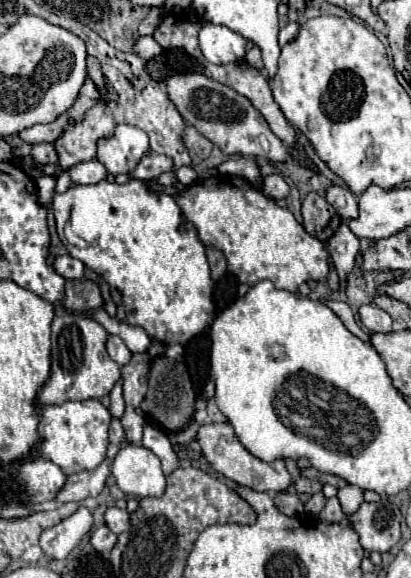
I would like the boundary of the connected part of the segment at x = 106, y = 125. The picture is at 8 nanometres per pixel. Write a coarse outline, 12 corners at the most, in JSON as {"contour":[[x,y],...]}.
{"contour":[[97,102],[55,142],[59,166],[95,158],[115,130],[115,102]]}

